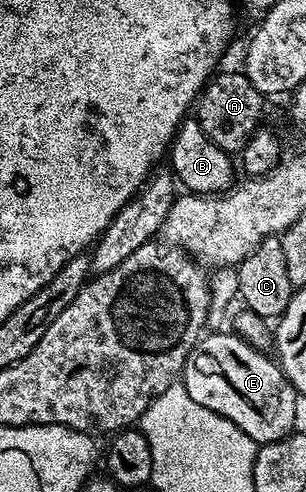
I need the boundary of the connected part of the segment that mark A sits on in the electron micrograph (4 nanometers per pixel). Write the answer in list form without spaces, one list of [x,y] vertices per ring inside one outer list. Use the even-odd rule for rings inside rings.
[[[217,73],[208,79],[208,85],[200,91],[200,97],[194,107],[194,118],[199,122],[202,132],[228,155],[235,155],[243,150],[252,134],[261,125],[260,117],[264,114],[265,95],[250,84],[248,75]]]

